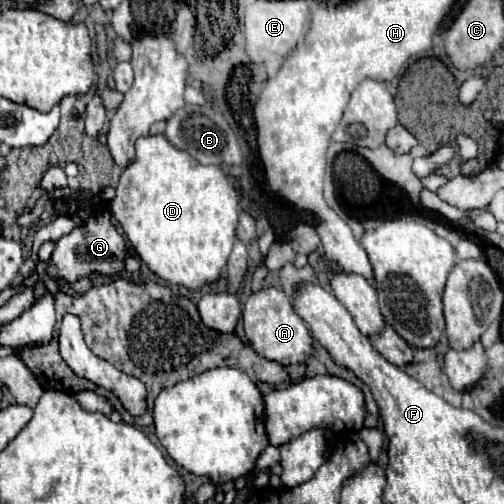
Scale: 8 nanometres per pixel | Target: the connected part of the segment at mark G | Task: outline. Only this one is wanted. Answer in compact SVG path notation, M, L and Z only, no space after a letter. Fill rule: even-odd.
M95 214L95 216L91 216L89 222L75 226L69 234L61 236L55 242L55 250L49 260L49 272L51 272L53 280L57 280L57 282L65 280L67 284L73 284L79 278L89 276L93 272L97 272L101 276L115 276L117 272L121 272L125 268L127 254L129 254L127 242L125 242L123 234L117 230L117 226L111 224L111 216Z

